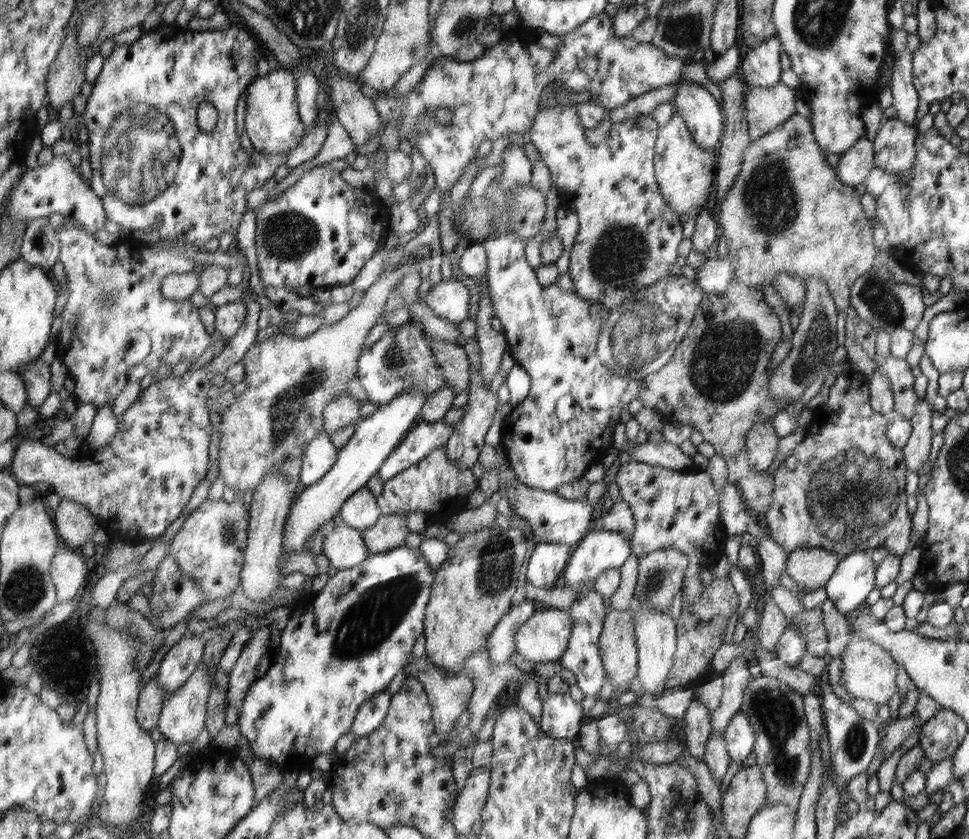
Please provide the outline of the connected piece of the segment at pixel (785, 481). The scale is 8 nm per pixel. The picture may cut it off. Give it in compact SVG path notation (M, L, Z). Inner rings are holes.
M848 356L842 361L831 364L828 368L832 374L836 374L836 379L832 387L829 389L830 397L826 400L826 404L822 404L816 410L816 416L812 418L806 431L804 440L794 448L792 456L788 457L779 468L772 473L774 480L773 499L768 510L759 517L763 525L768 529L768 536L782 546L788 554L798 550L798 548L822 548L830 552L836 553L838 557L844 558L853 554L855 551L866 551L870 548L884 548L889 554L894 554L900 558L909 550L912 535L912 517L906 507L906 494L904 494L904 484L906 484L906 466L904 466L904 456L902 450L896 449L887 438L888 424L890 417L884 416L882 413L875 412L871 408L870 393L870 376L865 372L860 372L856 365L848 360Z

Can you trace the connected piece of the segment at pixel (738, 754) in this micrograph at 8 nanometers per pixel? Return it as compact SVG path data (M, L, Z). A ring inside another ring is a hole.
M739 711L732 717L730 724L723 732L731 762L743 763L750 753L753 752L755 745L755 732L748 720L748 715Z

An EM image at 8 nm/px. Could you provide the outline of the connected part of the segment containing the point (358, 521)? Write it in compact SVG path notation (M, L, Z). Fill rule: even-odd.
M362 487L343 504L338 515L346 524L362 532L374 526L383 514L378 508L377 496L368 487Z

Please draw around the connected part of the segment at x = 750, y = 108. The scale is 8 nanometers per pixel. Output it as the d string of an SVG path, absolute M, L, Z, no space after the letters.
M782 82L770 88L748 85L744 104L752 140L762 139L796 114L794 92Z

